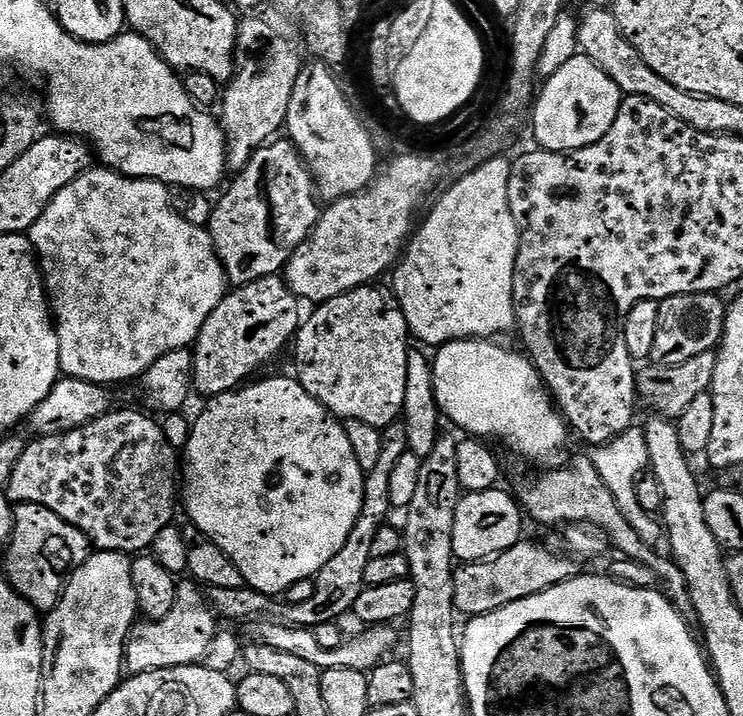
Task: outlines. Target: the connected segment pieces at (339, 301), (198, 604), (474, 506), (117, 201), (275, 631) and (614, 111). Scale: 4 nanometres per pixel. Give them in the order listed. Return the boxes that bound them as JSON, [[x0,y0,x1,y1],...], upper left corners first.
[[294,286,410,429],[124,583,218,673],[454,487,525,561],[26,166,230,386],[253,620,398,672],[532,54,622,152]]

